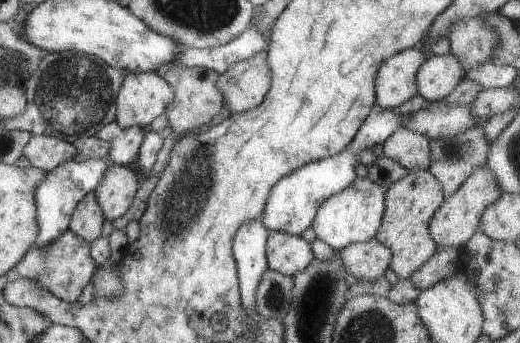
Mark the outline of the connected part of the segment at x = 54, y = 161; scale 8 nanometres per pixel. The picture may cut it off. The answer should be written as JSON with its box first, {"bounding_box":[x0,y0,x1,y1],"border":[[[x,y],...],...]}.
{"bounding_box":[23,135,76,173],"border":[[[33,135],[24,146],[23,155],[32,167],[48,173],[65,161],[74,159],[76,148],[62,137]]]}

